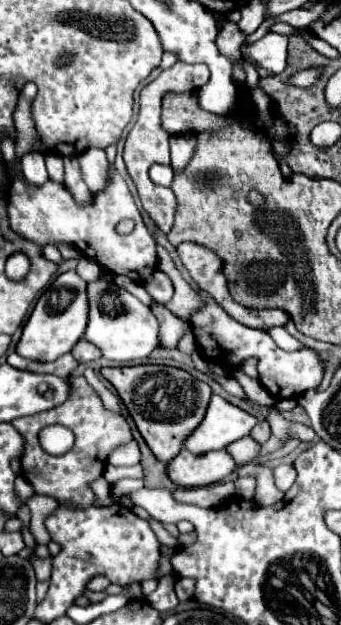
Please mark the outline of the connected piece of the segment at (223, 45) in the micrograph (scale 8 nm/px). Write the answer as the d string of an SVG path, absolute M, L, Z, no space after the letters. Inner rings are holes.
M228 21L228 23L220 29L220 33L218 33L218 37L216 37L216 45L218 45L220 53L226 53L226 57L234 63L236 59L242 59L242 55L240 55L240 43L244 43L246 37L248 37L248 35L246 35L236 23Z

